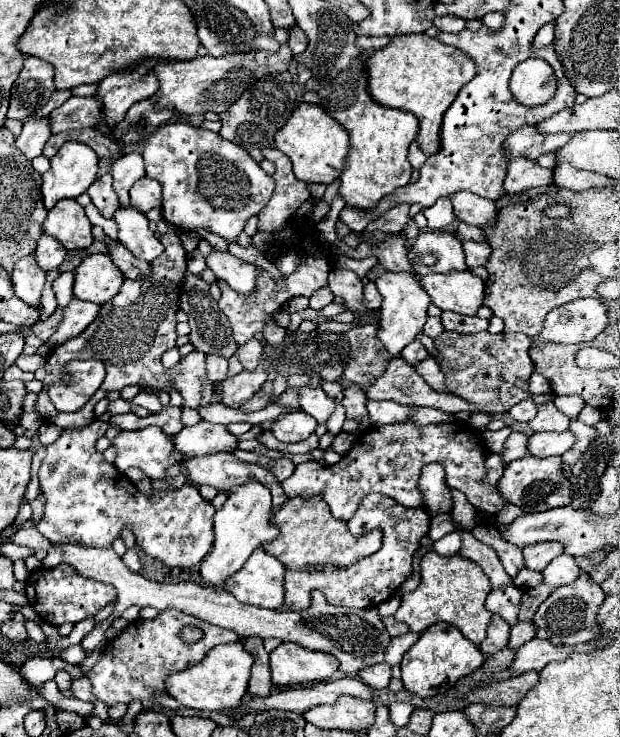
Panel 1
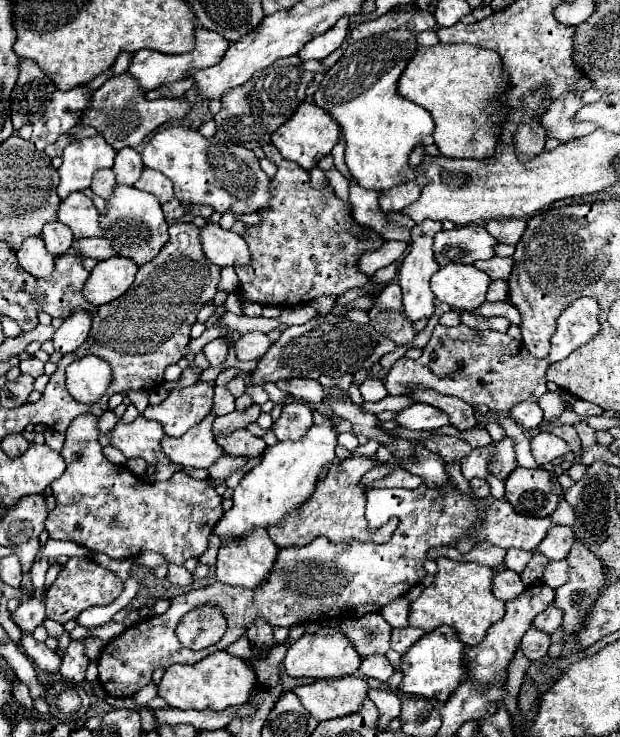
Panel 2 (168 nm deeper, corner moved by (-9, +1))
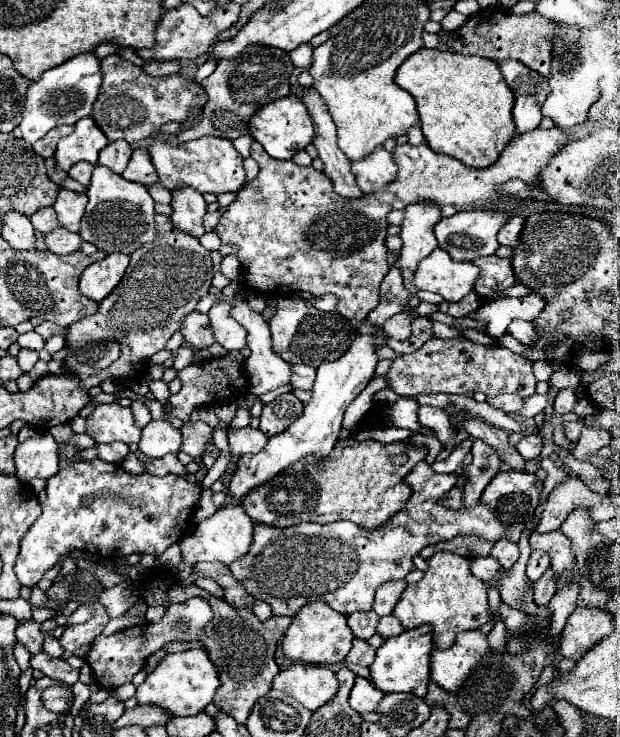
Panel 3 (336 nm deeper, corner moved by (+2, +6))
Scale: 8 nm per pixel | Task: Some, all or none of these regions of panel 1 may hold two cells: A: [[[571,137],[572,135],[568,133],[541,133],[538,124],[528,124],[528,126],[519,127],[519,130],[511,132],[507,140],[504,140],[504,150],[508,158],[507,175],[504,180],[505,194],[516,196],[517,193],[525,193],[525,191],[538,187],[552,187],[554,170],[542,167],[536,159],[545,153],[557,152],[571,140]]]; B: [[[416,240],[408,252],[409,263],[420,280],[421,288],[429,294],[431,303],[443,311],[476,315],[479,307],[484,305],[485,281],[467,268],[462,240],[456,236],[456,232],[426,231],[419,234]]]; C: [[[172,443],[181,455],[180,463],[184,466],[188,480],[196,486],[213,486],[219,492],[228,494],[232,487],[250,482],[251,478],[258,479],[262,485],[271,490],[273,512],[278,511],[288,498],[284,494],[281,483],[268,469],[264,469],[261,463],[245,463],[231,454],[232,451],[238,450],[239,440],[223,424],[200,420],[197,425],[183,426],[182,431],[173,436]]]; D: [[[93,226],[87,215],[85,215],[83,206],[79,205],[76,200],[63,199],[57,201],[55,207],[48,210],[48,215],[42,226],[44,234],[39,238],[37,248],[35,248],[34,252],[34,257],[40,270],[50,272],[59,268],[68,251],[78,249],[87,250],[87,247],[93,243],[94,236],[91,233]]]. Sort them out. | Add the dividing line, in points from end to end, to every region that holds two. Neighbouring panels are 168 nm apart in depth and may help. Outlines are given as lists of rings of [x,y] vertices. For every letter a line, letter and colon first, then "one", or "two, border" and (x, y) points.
A: two, border (535, 160), (527, 157), (517, 157), (508, 162)
B: two, border (468, 269), (432, 272), (419, 279)
C: two, border (230, 453), (221, 451), (193, 456), (181, 455)
D: two, border (44, 234), (52, 234), (68, 250)

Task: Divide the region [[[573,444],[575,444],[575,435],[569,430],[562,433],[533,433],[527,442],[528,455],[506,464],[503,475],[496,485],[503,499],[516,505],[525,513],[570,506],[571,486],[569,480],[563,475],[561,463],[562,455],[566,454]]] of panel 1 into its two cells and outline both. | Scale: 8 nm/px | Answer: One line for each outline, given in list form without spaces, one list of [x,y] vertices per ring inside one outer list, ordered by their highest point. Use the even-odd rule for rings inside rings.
[[[571,431],[555,432],[535,432],[527,442],[528,454],[535,457],[558,456],[562,458],[566,451],[569,451],[575,444],[575,435]]]
[[[528,454],[522,459],[516,459],[516,461],[506,464],[503,475],[496,485],[497,489],[503,499],[516,505],[525,513],[570,506],[571,486],[569,480],[563,475],[561,463],[562,458],[558,456],[541,458]]]

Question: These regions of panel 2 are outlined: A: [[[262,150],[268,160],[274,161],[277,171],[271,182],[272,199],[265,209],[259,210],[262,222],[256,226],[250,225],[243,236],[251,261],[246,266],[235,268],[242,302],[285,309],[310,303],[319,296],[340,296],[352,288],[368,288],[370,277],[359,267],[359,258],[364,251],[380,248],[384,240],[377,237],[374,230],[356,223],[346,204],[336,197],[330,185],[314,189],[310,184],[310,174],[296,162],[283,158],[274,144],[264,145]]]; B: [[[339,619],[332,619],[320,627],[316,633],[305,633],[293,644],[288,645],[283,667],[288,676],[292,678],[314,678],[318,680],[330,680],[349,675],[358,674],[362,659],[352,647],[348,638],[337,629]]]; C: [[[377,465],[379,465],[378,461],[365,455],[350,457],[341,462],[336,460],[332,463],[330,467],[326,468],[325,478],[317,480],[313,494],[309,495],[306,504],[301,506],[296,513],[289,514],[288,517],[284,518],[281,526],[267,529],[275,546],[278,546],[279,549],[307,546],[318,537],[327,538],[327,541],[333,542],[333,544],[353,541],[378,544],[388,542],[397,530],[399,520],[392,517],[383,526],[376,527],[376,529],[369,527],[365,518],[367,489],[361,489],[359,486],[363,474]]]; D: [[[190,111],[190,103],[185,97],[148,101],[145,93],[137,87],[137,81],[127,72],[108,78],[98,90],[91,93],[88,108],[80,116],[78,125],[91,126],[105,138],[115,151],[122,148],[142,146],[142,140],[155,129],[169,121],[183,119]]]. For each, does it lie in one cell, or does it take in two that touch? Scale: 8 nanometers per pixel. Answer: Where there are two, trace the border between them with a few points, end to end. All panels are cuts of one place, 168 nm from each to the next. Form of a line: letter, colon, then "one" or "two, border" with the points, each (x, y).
A: one
B: one
C: one
D: one

